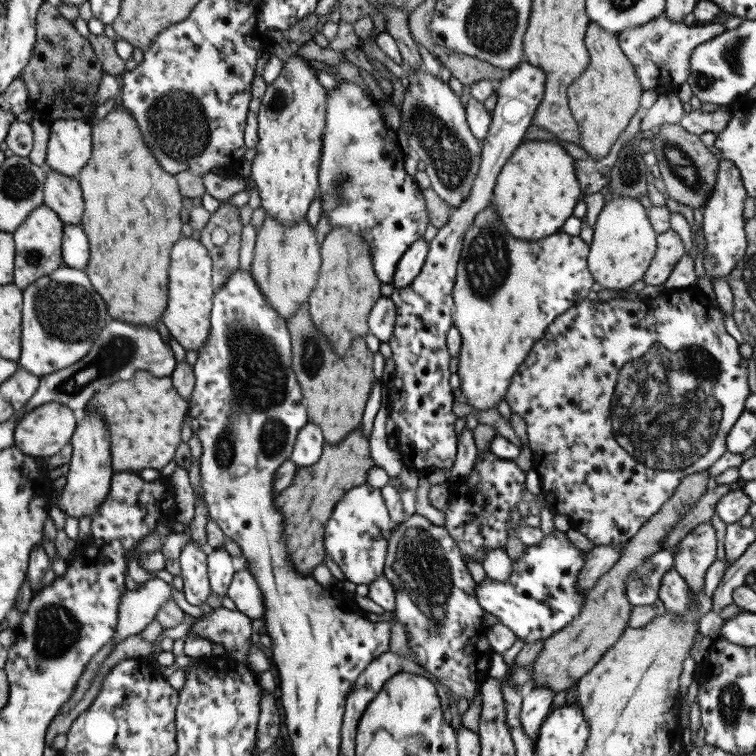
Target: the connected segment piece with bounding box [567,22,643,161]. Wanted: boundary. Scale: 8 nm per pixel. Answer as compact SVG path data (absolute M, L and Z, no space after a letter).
M590 22L585 34L585 45L590 55L589 66L586 67L567 88L569 109L574 120L581 126L581 142L578 146L599 161L604 158L640 104L643 86L631 60L624 54L619 45L617 33L604 30L599 24Z

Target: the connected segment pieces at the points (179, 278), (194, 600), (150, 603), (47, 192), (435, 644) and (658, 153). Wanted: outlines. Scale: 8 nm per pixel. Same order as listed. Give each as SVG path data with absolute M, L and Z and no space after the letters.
M181 236L172 247L170 272L168 272L168 306L162 321L174 338L186 351L198 352L210 334L210 314L213 306L214 284L212 259L208 249L192 237Z
M193 540L184 545L177 562L181 566L183 578L182 592L186 600L194 606L202 606L211 594L207 575L208 552L198 547Z
M160 578L150 579L135 591L127 590L122 596L119 604L117 629L113 635L113 642L120 644L133 634L140 634L154 619L156 613L163 604L171 597L172 584L166 583Z
M44 166L47 175L43 188L43 204L51 208L64 224L81 224L85 209L82 191L76 178L60 174Z
M414 513L397 525L389 536L383 575L395 588L395 620L404 625L415 663L436 676L454 700L466 698L470 702L489 676L491 658L495 652L487 639L488 627L483 623L487 612L478 602L477 584L456 541L443 526L434 525L429 519Z
M664 123L658 128L657 137L652 139L653 153L668 196L693 208L703 206L715 187L719 160L702 143L700 136L688 132L683 126Z

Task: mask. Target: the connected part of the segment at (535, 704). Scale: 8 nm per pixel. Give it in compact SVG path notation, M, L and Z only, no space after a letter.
M532 687L523 691L520 720L532 740L536 740L540 726L551 713L550 705L556 692L548 687Z

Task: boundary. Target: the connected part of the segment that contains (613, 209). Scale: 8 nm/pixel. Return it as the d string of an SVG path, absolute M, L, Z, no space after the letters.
M617 197L602 208L593 230L593 241L587 256L587 265L593 280L604 290L618 291L642 281L657 251L657 234L650 222L647 209L639 199Z

